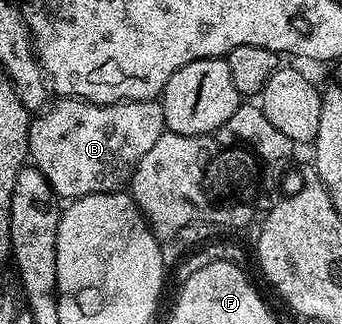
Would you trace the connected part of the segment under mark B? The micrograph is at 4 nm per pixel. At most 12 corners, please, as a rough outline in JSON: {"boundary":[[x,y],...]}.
{"boundary":[[59,97],[27,154],[60,200],[120,190],[166,131],[155,99]]}

